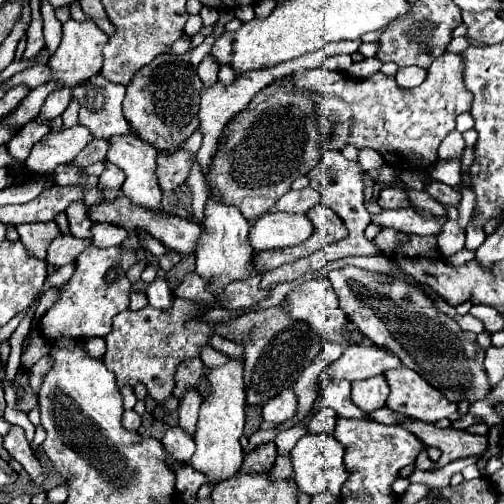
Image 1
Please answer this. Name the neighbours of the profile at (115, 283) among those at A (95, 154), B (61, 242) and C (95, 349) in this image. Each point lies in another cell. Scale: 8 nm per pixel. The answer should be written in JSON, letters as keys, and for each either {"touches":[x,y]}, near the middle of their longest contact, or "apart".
{"A":"apart","B":{"touches":[80,252]},"C":{"touches":[92,336]}}

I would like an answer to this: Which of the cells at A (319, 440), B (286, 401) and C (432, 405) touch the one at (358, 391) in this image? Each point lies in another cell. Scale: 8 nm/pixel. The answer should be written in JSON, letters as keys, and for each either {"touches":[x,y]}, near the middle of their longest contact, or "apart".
{"A":"apart","B":"apart","C":{"touches":[388,387]}}

